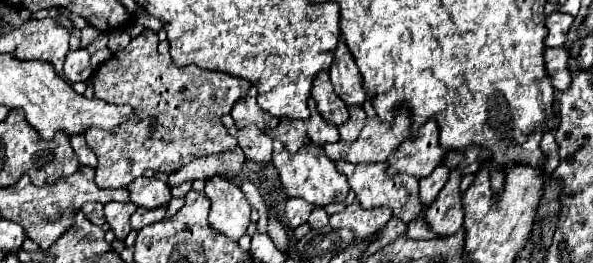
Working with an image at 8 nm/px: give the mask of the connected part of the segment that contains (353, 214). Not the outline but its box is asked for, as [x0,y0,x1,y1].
[331,201,391,241]

